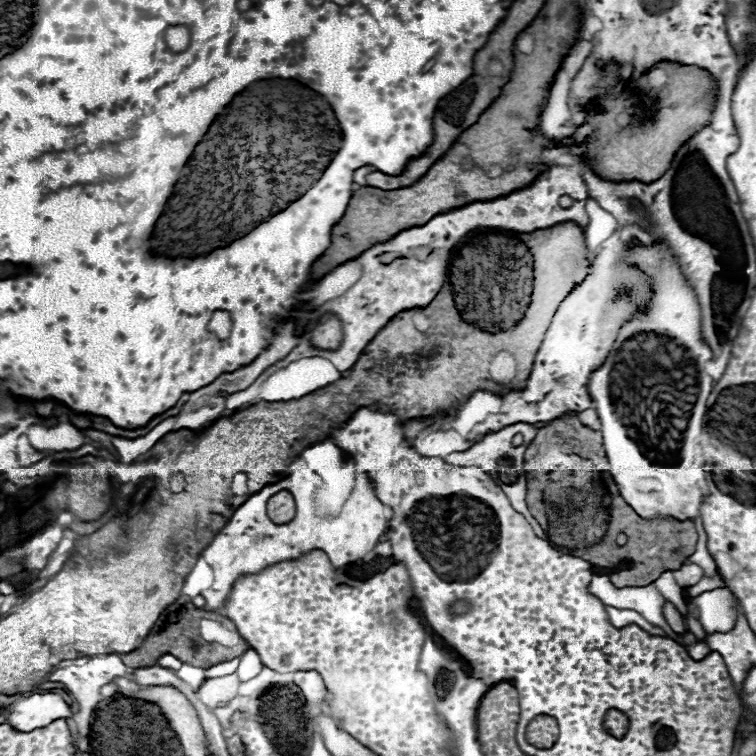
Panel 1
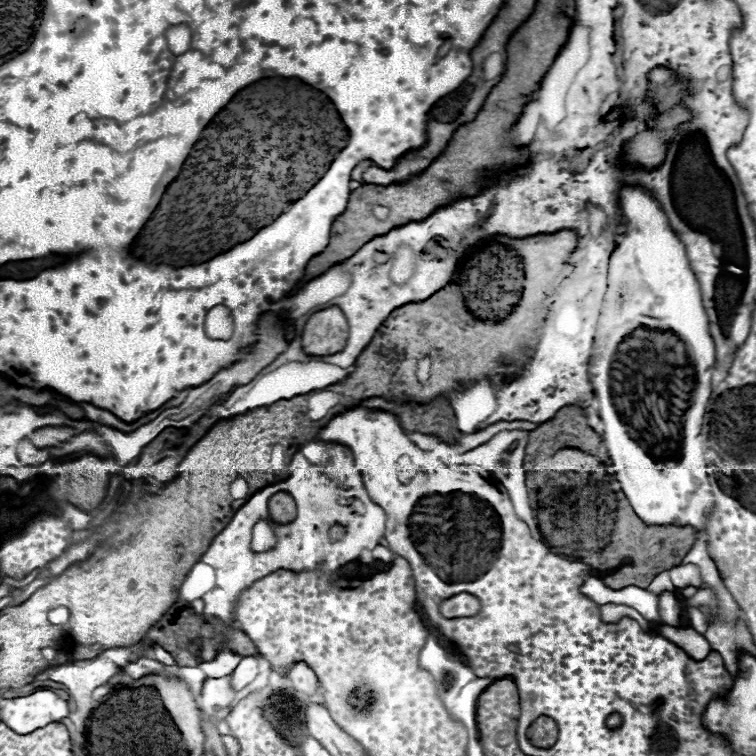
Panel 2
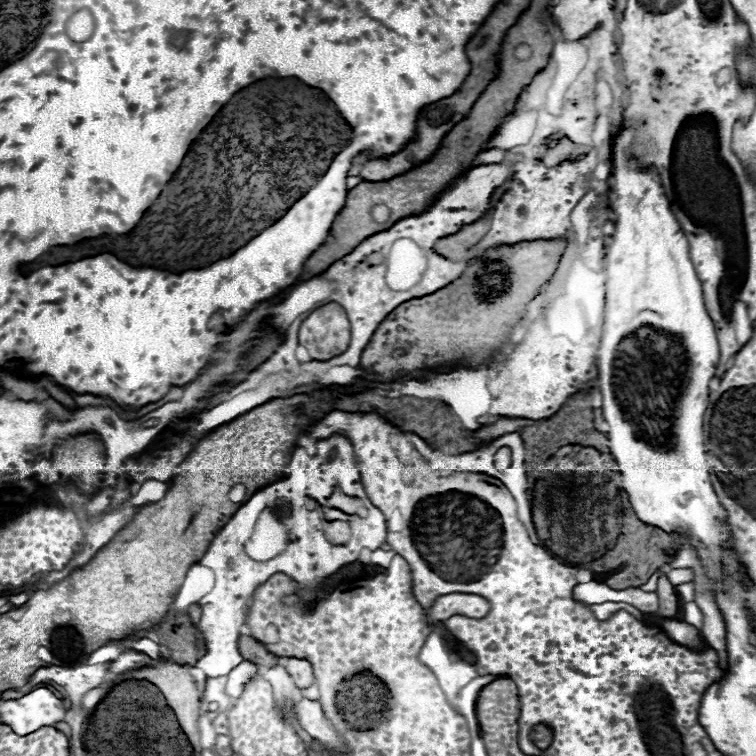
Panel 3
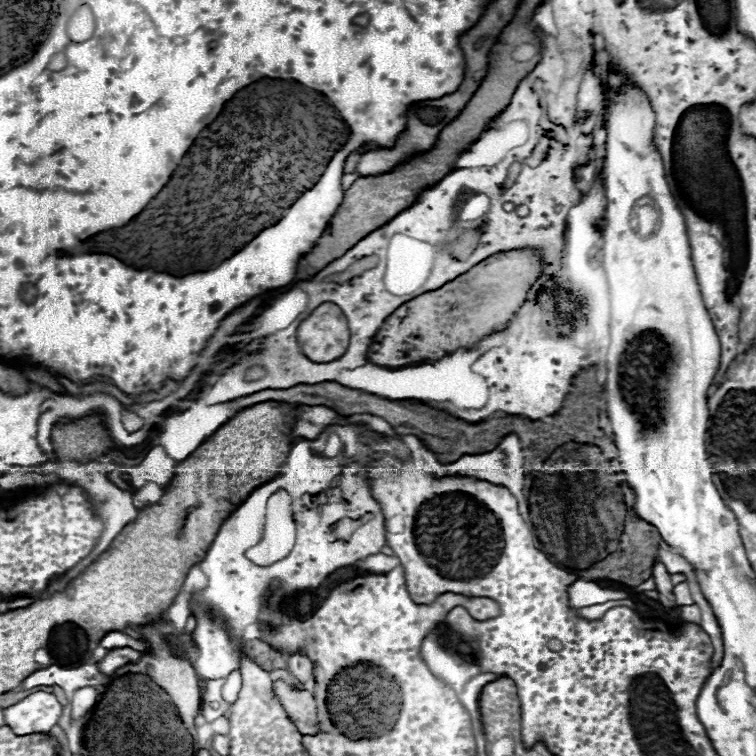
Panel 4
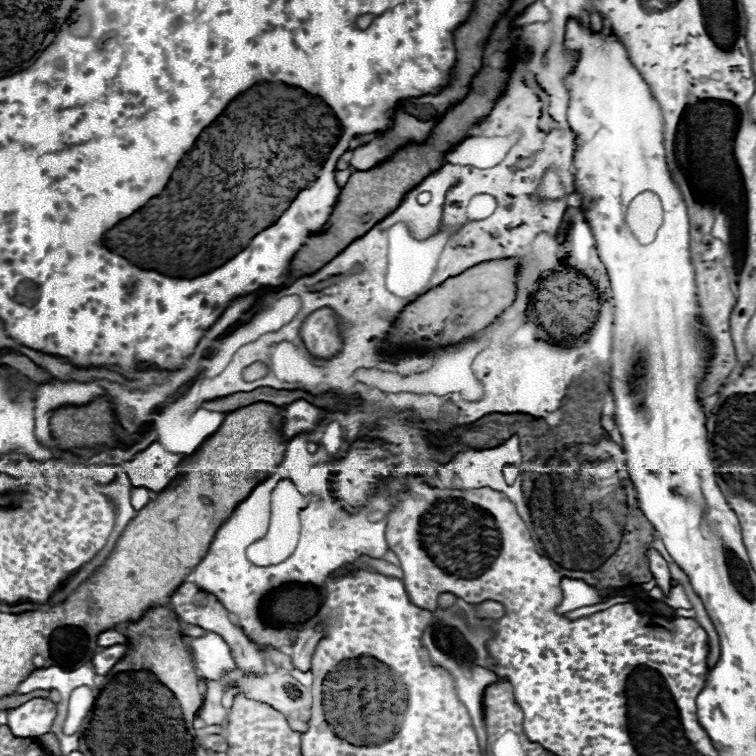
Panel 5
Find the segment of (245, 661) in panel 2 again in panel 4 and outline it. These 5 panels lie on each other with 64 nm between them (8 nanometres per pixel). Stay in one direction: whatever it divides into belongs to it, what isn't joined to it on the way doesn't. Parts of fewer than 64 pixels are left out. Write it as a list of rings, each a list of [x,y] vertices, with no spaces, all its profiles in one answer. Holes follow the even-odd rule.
[[[234,670],[234,672],[226,678],[226,684],[224,684],[224,688],[222,688],[222,698],[224,698],[228,704],[232,704],[232,702],[238,698],[240,688],[242,688],[242,678],[240,678],[240,672]]]

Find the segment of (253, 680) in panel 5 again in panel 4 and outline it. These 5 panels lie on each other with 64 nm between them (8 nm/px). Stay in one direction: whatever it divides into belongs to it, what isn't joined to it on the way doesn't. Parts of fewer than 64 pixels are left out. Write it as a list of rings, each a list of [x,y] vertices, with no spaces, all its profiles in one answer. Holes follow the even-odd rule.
[[[276,680],[272,684],[272,694],[278,698],[286,714],[292,718],[296,730],[302,734],[316,734],[318,720],[316,720],[316,702],[308,690],[292,688],[284,680]]]

